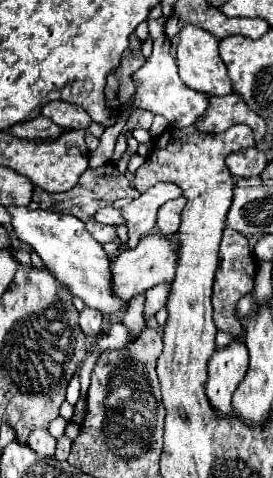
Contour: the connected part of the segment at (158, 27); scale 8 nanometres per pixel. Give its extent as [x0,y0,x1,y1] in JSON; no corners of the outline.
[148,17,166,39]

